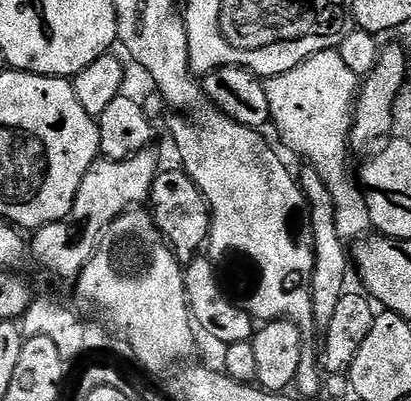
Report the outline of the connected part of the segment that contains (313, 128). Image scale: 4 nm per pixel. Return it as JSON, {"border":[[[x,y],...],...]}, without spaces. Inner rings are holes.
{"border":[[[340,50],[315,53],[295,69],[264,80],[269,118],[282,131],[281,139],[297,155],[302,155],[323,177],[323,185],[334,199],[335,225],[344,241],[360,240],[370,234],[373,222],[362,188],[349,180],[345,150],[351,147],[353,108],[359,90],[359,77],[347,69]]]}

